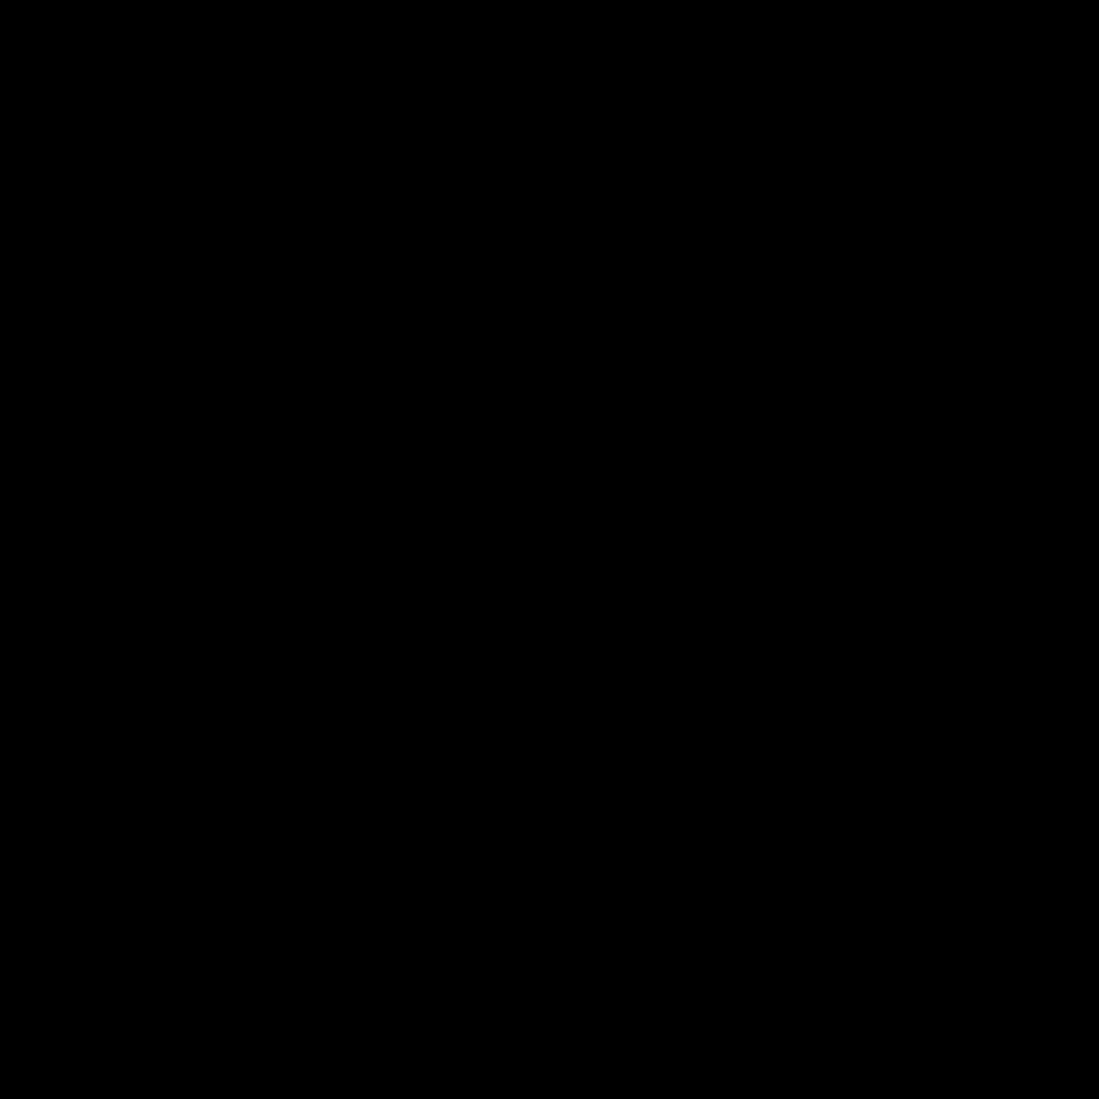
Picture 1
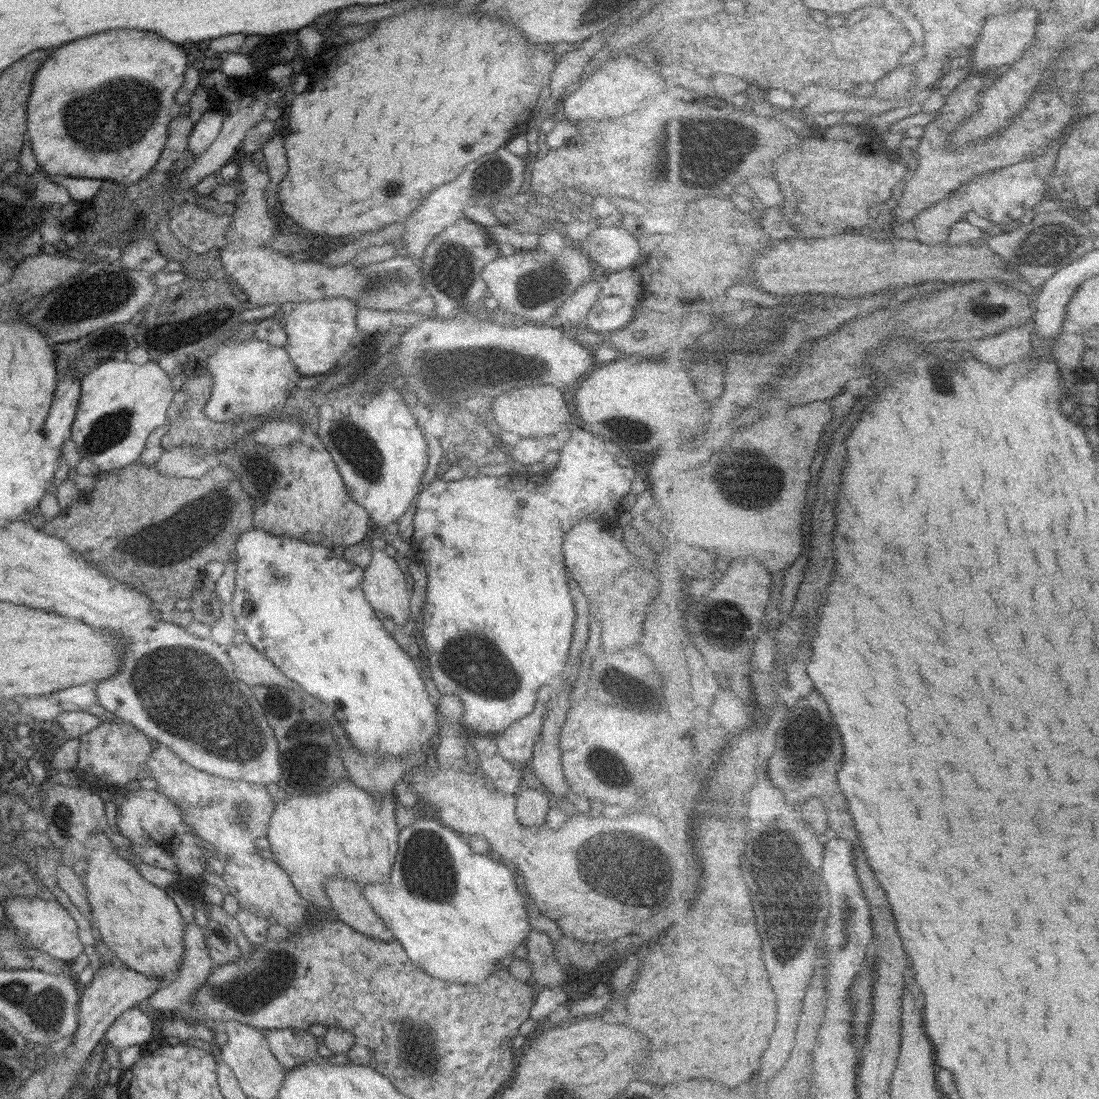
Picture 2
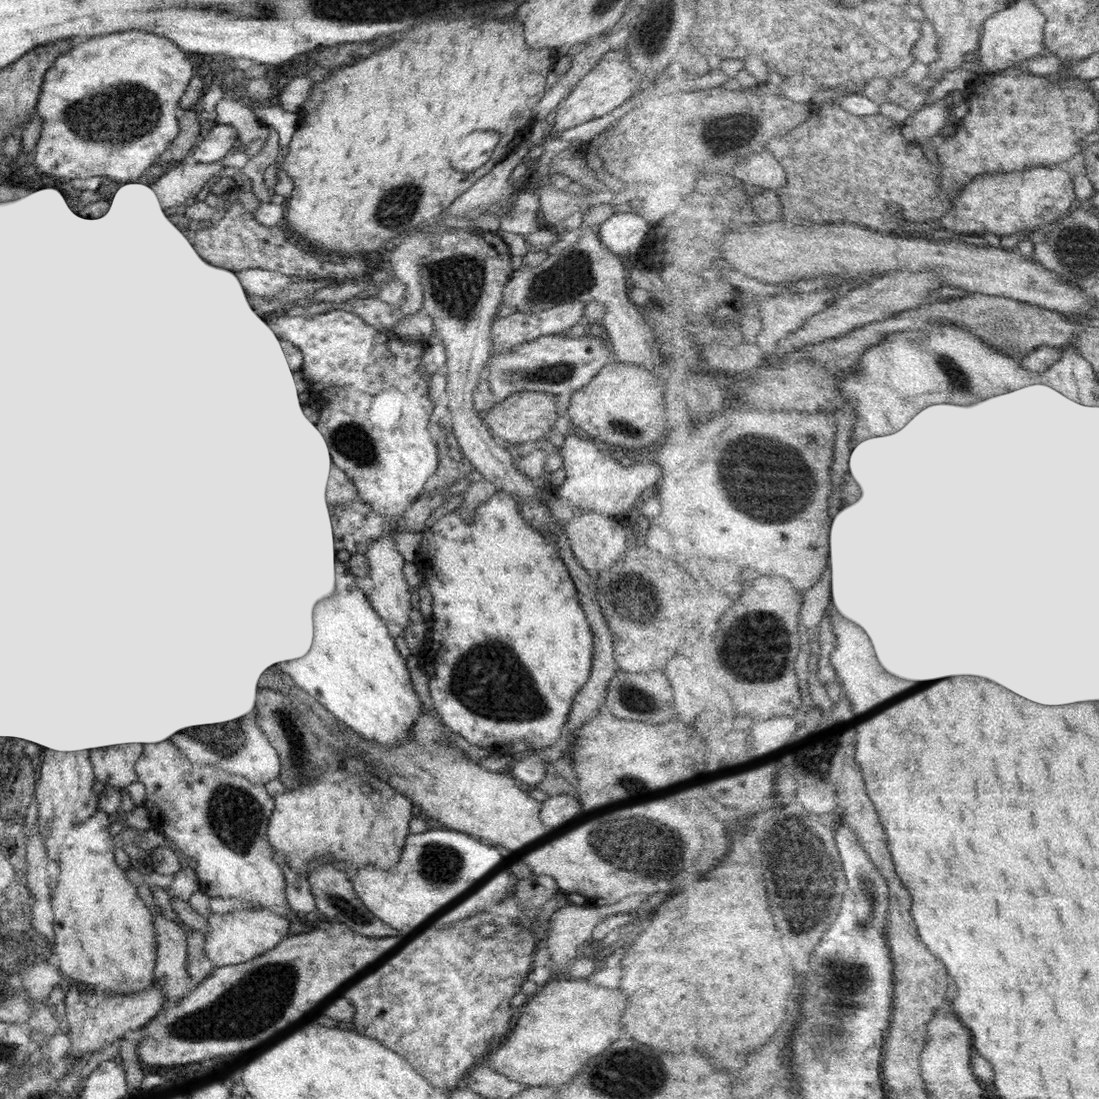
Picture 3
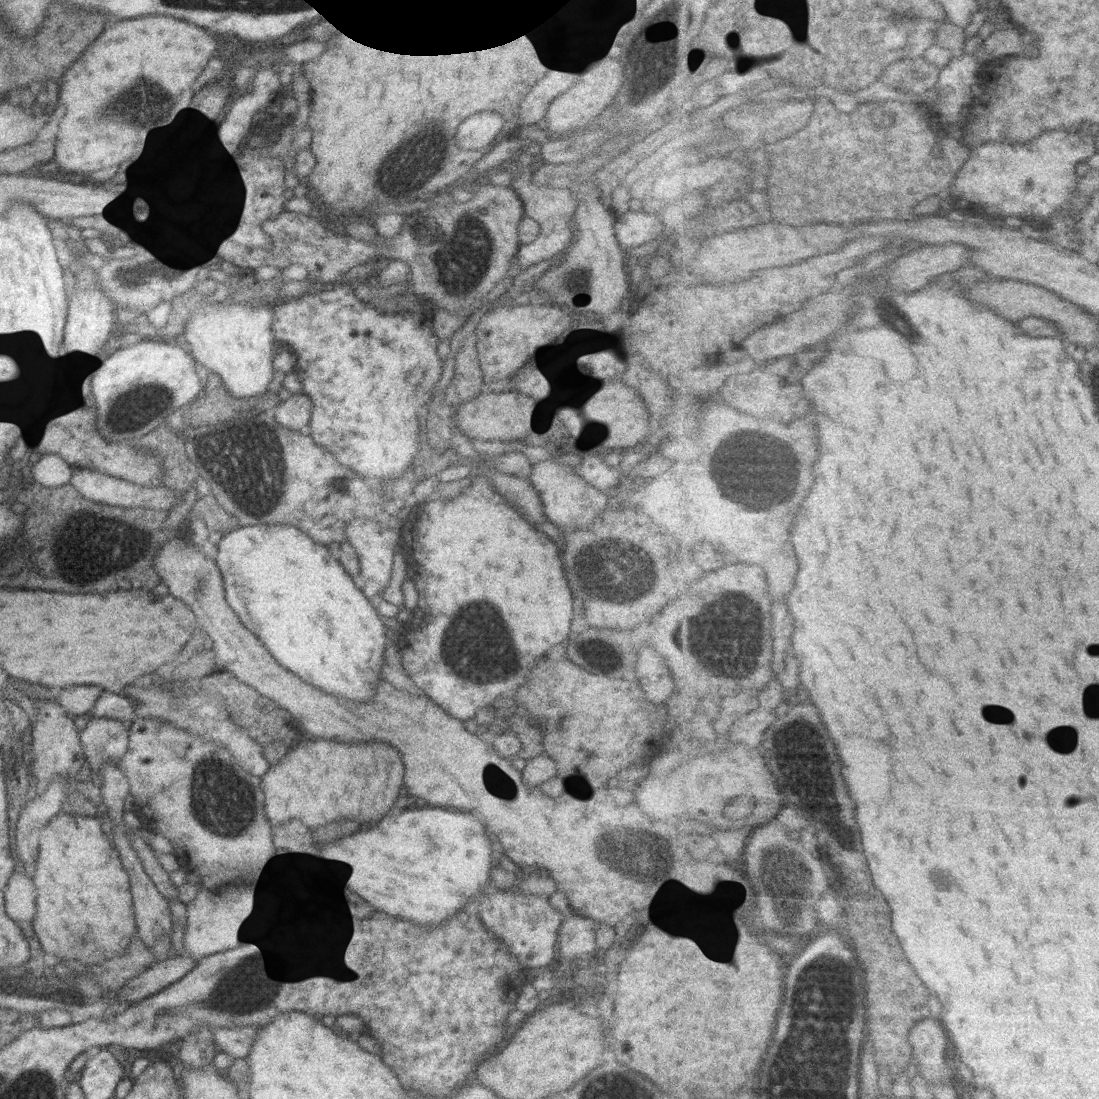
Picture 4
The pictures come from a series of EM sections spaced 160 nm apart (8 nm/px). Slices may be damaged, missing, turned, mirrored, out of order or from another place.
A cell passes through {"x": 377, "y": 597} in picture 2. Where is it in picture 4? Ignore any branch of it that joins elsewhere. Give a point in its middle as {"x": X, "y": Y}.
{"x": 375, "y": 545}

